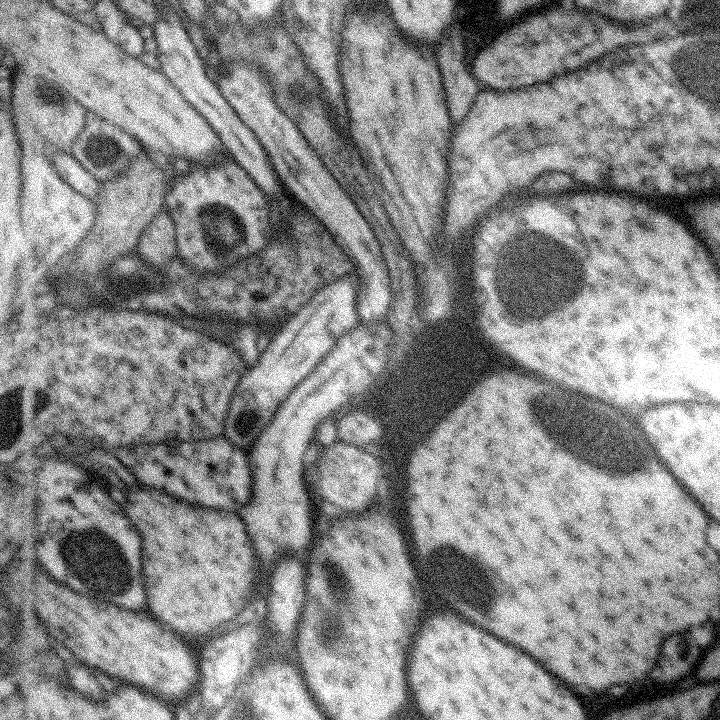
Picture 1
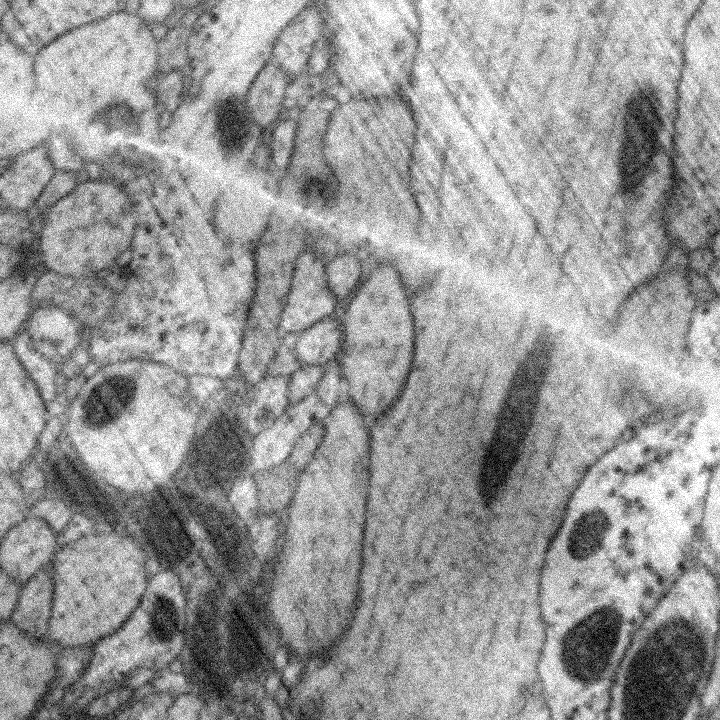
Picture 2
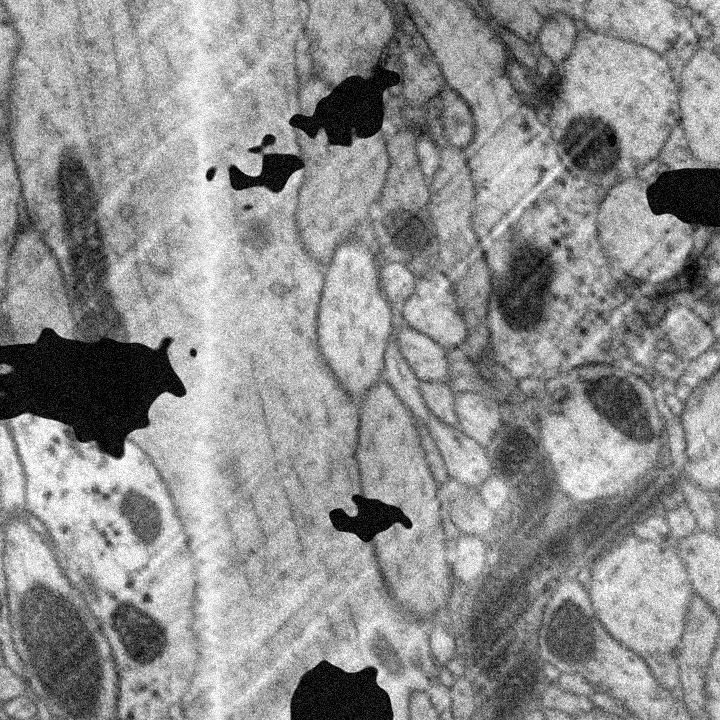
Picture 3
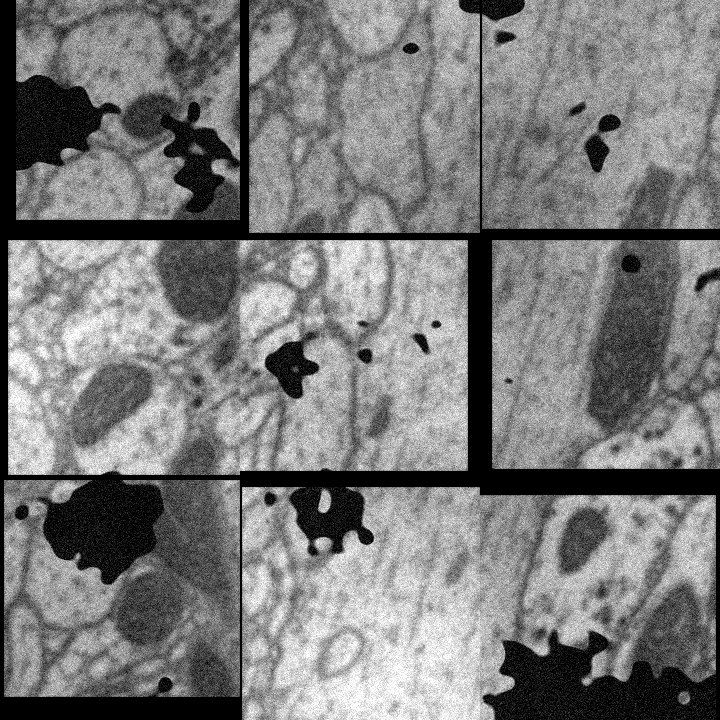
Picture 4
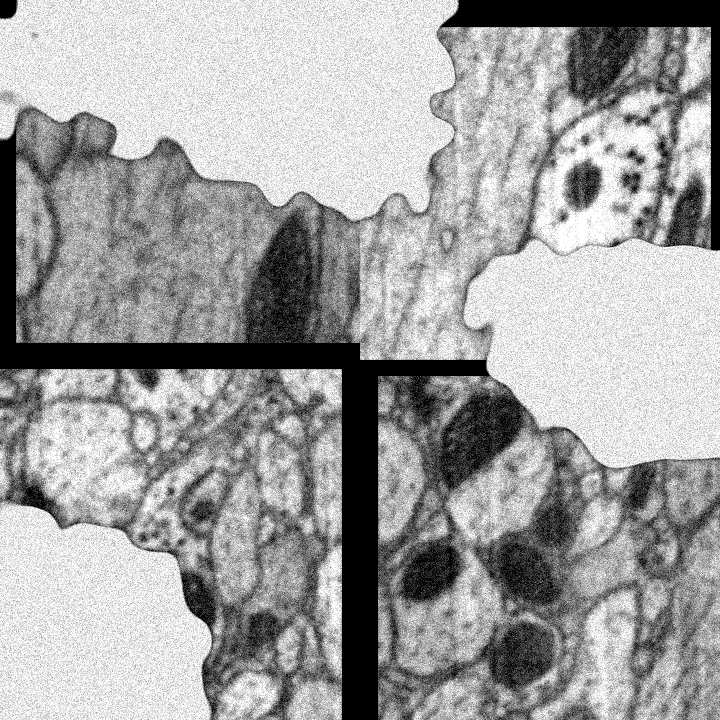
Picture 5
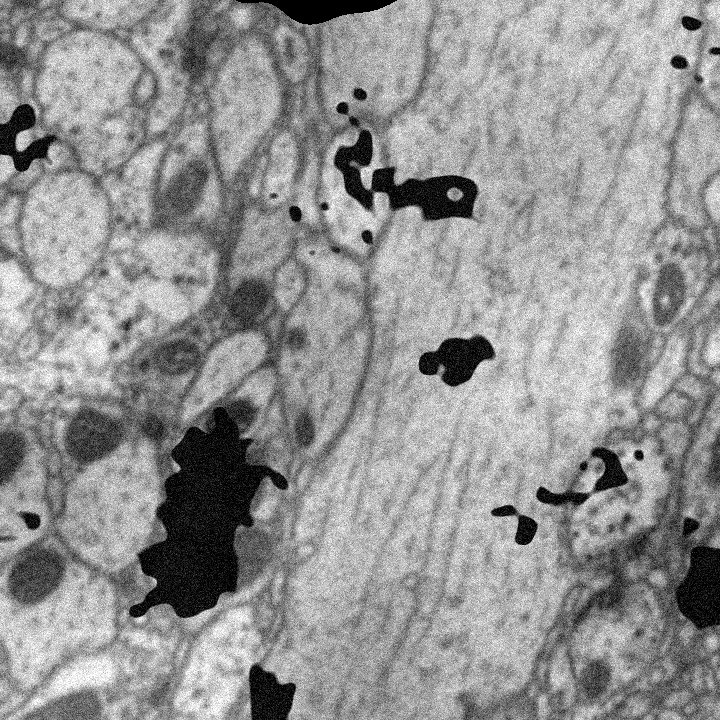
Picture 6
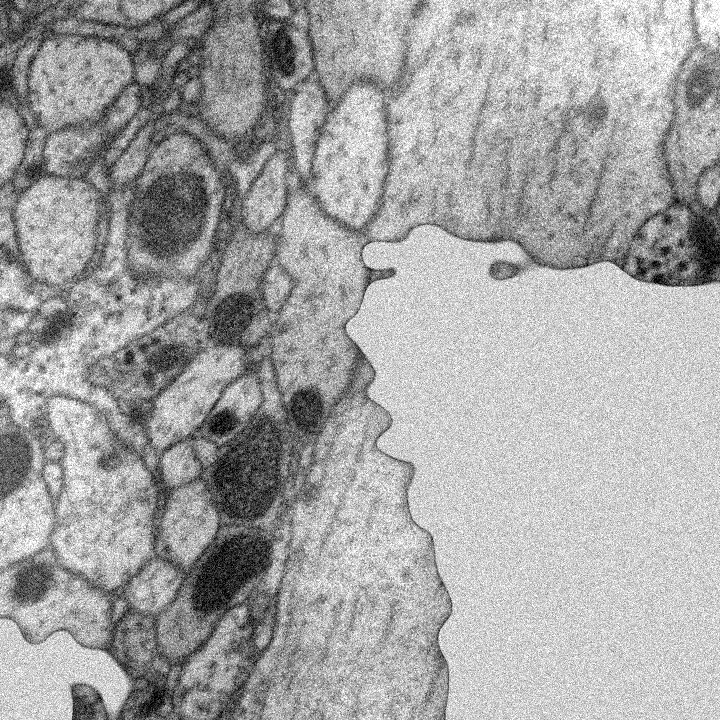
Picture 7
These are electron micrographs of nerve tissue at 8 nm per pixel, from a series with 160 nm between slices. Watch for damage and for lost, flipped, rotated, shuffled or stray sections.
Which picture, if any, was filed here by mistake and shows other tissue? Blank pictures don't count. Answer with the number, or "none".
1

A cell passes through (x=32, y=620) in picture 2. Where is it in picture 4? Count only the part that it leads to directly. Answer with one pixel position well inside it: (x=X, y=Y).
(x=24, y=622)

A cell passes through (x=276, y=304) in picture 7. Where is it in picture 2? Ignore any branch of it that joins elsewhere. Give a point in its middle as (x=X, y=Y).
(x=344, y=271)

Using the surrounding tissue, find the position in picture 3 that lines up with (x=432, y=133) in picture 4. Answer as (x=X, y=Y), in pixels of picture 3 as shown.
(x=297, y=149)

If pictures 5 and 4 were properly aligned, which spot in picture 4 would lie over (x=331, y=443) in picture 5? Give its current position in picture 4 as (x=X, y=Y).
(x=358, y=68)

